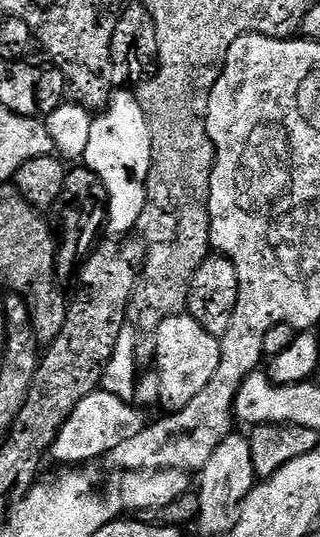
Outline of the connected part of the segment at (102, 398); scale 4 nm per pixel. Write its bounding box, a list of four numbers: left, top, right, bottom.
[48,388,148,462]

